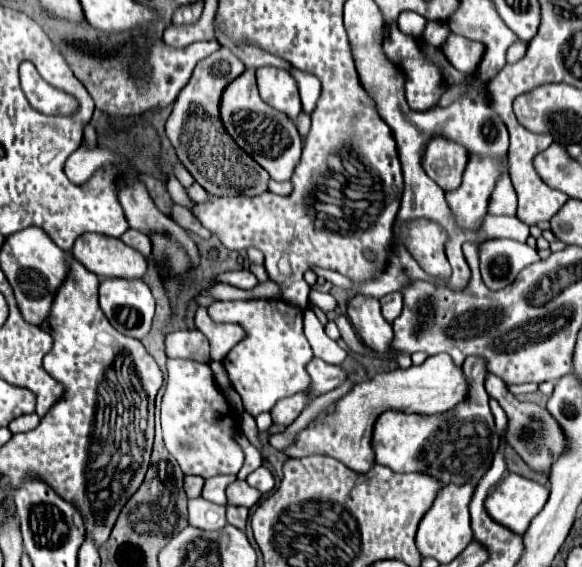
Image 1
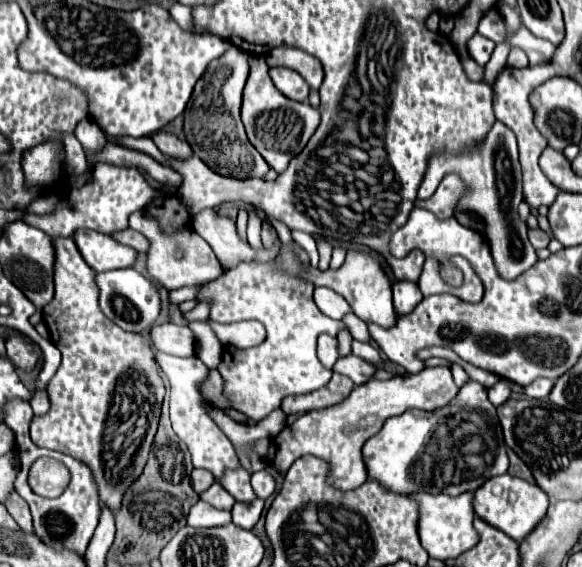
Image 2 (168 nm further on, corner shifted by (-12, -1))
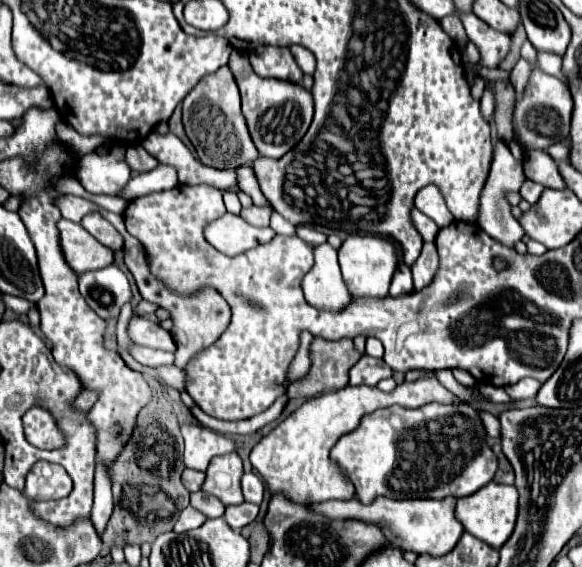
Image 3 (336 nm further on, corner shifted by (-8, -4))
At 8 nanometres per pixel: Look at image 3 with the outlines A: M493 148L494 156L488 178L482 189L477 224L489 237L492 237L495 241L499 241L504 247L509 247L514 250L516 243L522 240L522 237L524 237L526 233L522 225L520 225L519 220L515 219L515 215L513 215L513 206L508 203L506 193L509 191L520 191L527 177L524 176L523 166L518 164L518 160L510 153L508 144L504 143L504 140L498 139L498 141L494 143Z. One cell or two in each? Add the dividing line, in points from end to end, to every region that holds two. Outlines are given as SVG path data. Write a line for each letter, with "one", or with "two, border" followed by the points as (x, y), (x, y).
A: one

